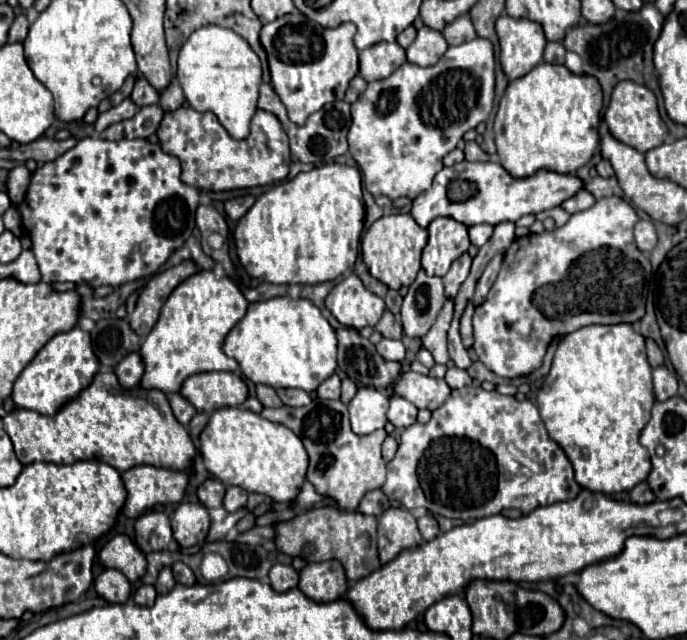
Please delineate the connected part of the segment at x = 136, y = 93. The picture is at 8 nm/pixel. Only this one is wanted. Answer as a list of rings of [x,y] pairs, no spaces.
[[[139,75],[135,81],[135,89],[131,93],[131,101],[139,107],[159,103],[159,91],[153,89],[153,85],[149,85],[149,81],[143,75]]]

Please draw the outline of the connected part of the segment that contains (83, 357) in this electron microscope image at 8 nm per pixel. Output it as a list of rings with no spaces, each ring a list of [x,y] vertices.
[[[73,327],[67,333],[57,333],[21,371],[13,385],[13,401],[21,409],[31,409],[41,415],[53,415],[63,403],[77,397],[85,389],[95,373],[99,371],[99,361],[91,349],[91,337],[81,327]]]

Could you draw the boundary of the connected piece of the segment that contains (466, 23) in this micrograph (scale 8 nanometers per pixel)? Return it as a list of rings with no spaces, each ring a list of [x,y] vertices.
[[[461,15],[443,29],[443,37],[447,39],[449,45],[461,45],[465,41],[473,41],[477,37],[477,33],[475,33],[475,27],[473,27],[469,15]]]

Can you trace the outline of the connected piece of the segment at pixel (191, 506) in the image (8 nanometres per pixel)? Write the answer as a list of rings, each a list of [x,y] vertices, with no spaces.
[[[181,503],[171,519],[173,537],[181,547],[193,547],[205,541],[209,531],[209,511],[201,503]]]

